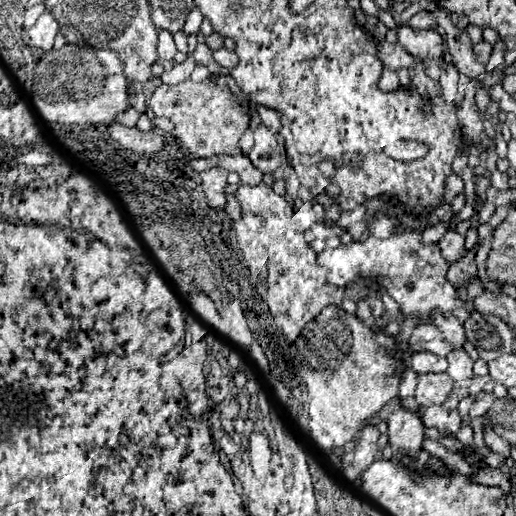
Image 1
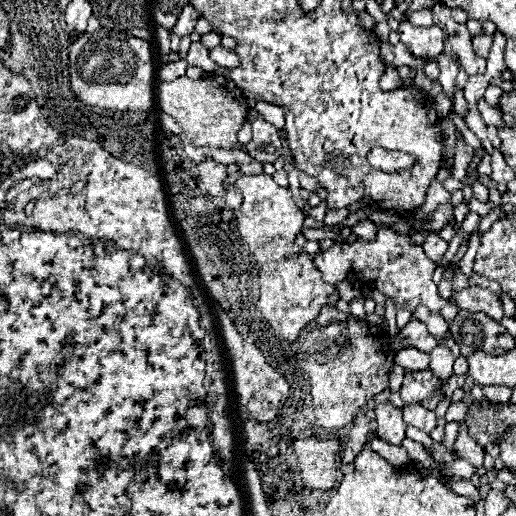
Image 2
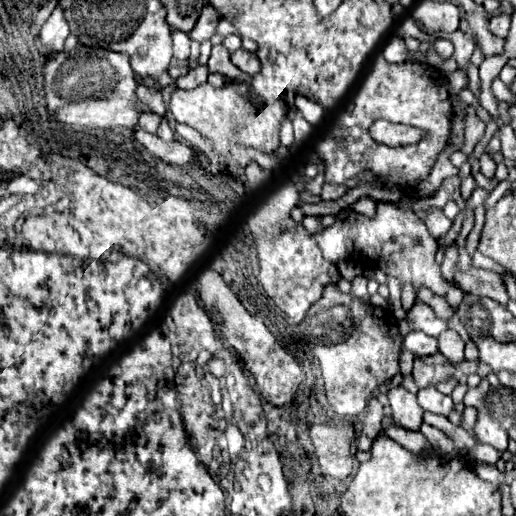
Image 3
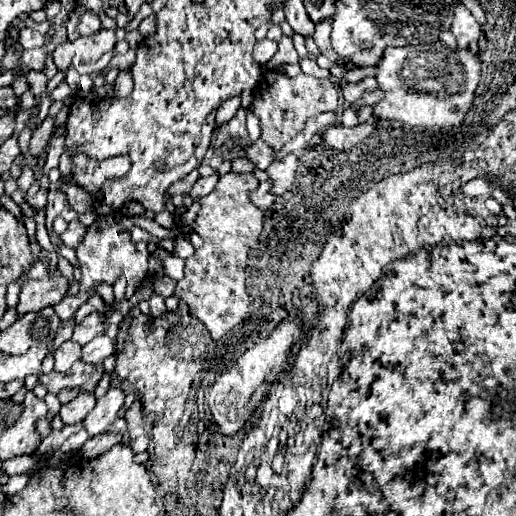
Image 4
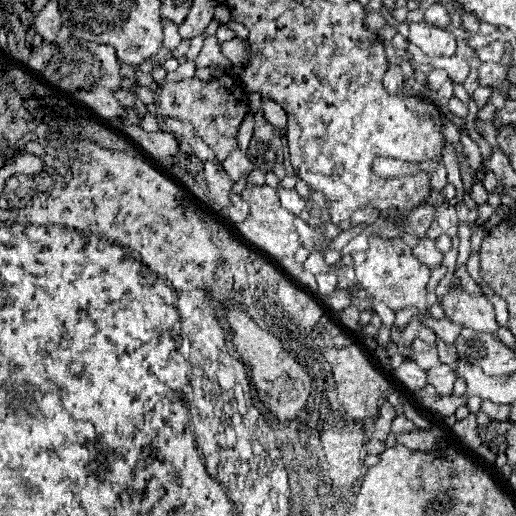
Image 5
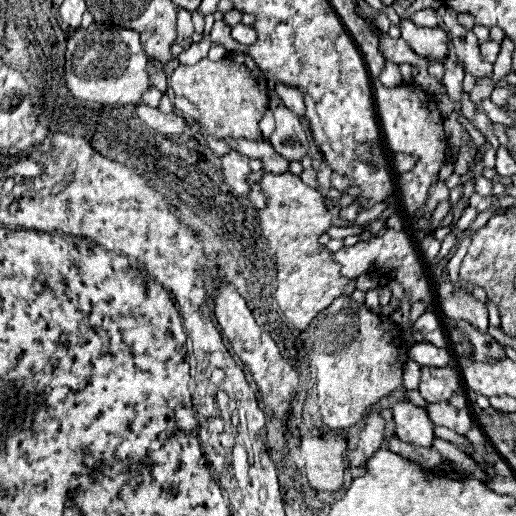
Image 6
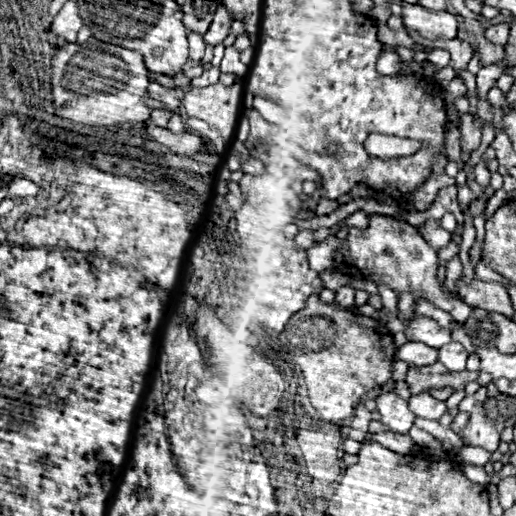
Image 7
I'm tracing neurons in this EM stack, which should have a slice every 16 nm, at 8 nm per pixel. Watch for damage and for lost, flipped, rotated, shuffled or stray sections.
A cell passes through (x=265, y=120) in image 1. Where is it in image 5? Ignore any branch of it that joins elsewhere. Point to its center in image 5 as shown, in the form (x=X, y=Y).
(x=274, y=113)

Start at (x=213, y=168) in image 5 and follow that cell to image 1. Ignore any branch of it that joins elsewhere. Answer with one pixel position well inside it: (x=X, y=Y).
(x=216, y=180)

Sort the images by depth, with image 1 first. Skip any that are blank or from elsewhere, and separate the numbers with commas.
1, 6, 2, 3, 7, 4, 5

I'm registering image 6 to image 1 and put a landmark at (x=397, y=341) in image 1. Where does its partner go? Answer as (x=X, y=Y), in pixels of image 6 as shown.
(x=401, y=330)

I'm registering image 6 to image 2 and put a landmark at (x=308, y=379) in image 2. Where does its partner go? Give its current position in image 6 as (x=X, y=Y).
(x=315, y=371)

